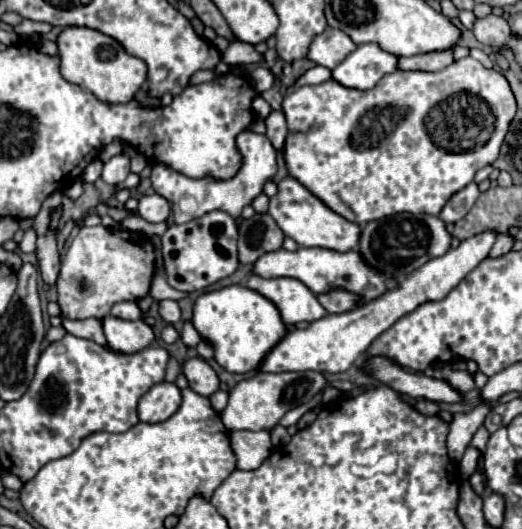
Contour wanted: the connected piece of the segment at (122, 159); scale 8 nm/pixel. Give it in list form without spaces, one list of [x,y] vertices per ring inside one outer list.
[[[119,153],[103,165],[103,175],[101,177],[109,185],[119,185],[119,183],[125,181],[127,175],[129,175],[129,157],[125,153]]]

